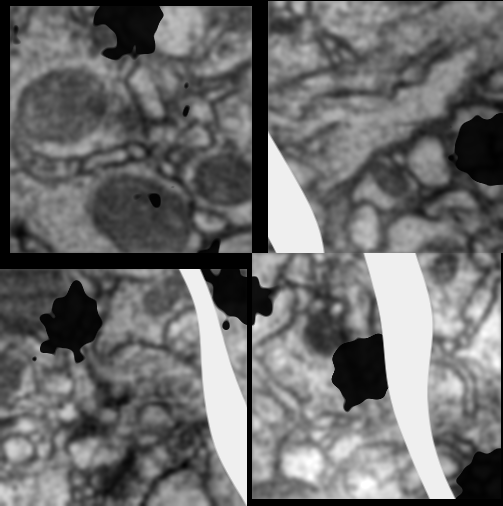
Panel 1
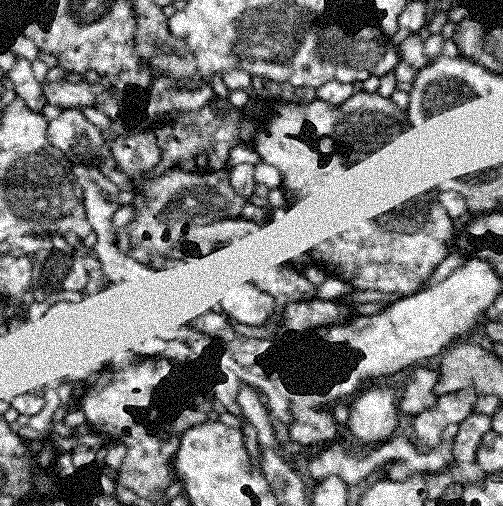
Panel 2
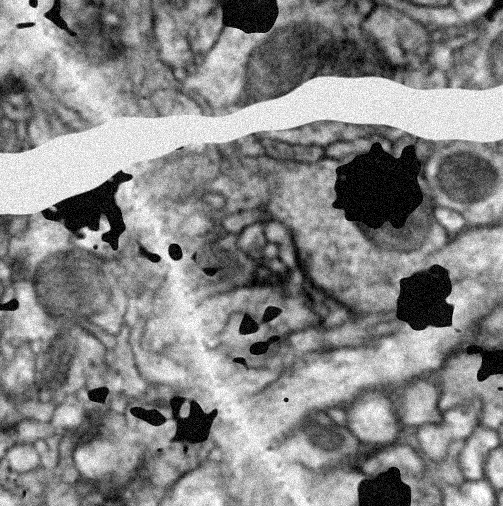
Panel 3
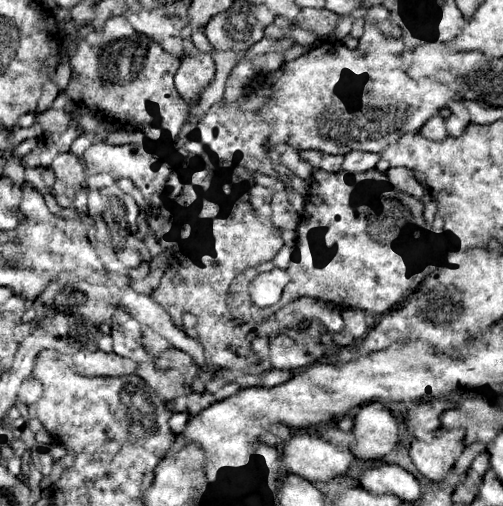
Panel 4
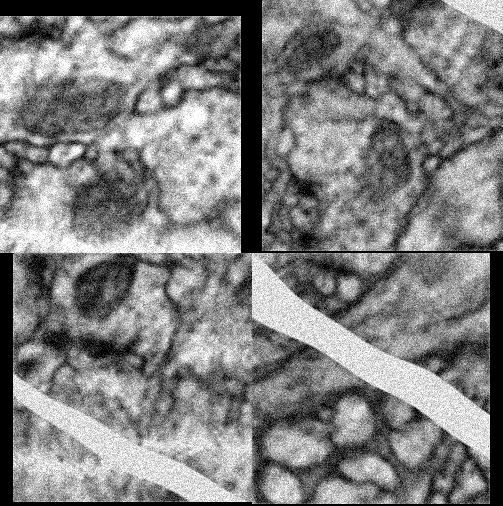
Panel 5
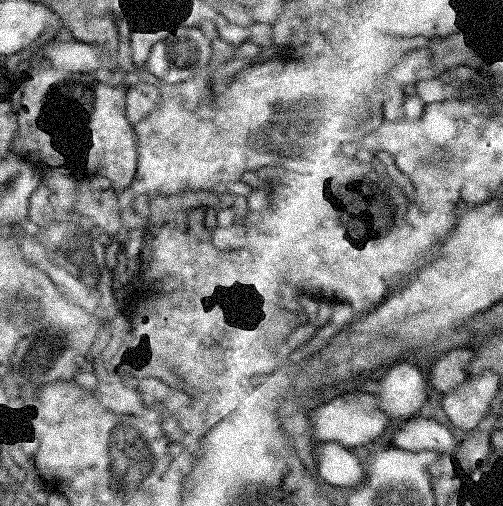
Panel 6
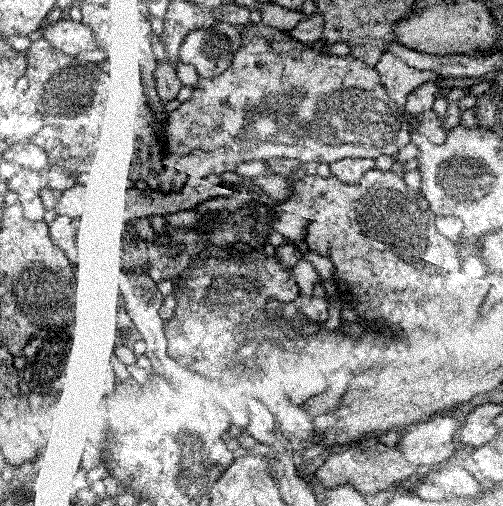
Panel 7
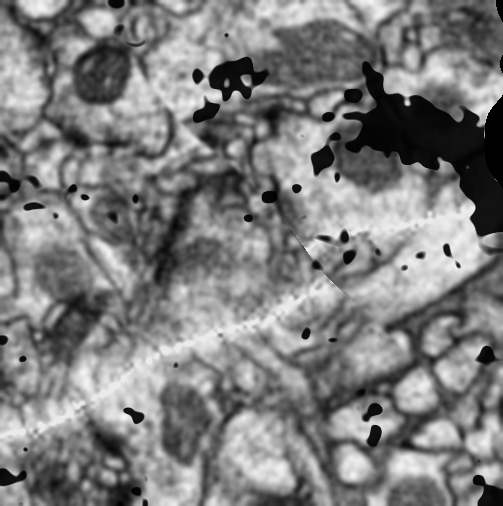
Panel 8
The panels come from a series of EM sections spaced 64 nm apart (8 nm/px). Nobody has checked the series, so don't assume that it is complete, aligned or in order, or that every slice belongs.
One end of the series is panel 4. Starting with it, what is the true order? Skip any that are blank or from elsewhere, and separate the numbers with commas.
4, 5, 6, 8, 7, 2, 3, 1

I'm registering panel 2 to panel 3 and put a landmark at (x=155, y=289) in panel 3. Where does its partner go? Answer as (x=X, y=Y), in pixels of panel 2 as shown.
(x=125, y=198)

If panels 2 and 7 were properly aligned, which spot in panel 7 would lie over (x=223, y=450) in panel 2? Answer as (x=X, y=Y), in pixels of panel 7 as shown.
(x=244, y=485)

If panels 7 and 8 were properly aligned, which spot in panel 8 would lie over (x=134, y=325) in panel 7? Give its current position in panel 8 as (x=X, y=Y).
(x=117, y=289)

